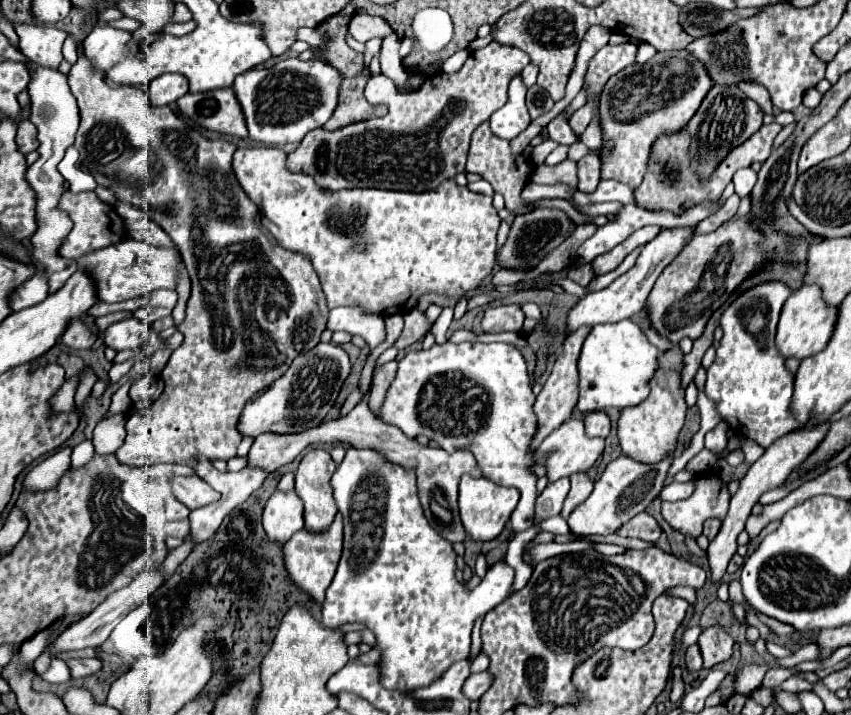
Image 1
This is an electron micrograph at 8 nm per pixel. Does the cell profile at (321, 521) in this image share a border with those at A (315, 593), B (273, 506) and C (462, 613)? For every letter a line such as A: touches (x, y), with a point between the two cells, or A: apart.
A: touches (321, 532)
B: touches (302, 506)
C: touches (331, 491)

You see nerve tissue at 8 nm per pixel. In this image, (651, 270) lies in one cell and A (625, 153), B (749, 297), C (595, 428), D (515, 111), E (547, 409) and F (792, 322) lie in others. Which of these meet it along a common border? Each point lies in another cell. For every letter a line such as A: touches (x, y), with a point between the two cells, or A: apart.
A: apart
B: apart
C: apart
D: apart
E: touches (578, 329)
F: apart

